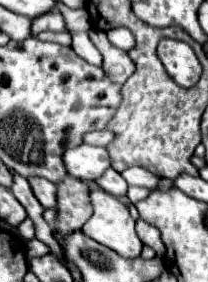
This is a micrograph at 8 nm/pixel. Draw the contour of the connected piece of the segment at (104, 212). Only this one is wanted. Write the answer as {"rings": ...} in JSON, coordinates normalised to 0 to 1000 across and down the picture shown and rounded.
{"rings":[[[462,663],[433,684],[433,706],[452,727],[452,762],[394,819],[606,918],[673,911],[683,855],[644,819],[644,777],[606,720]]]}

